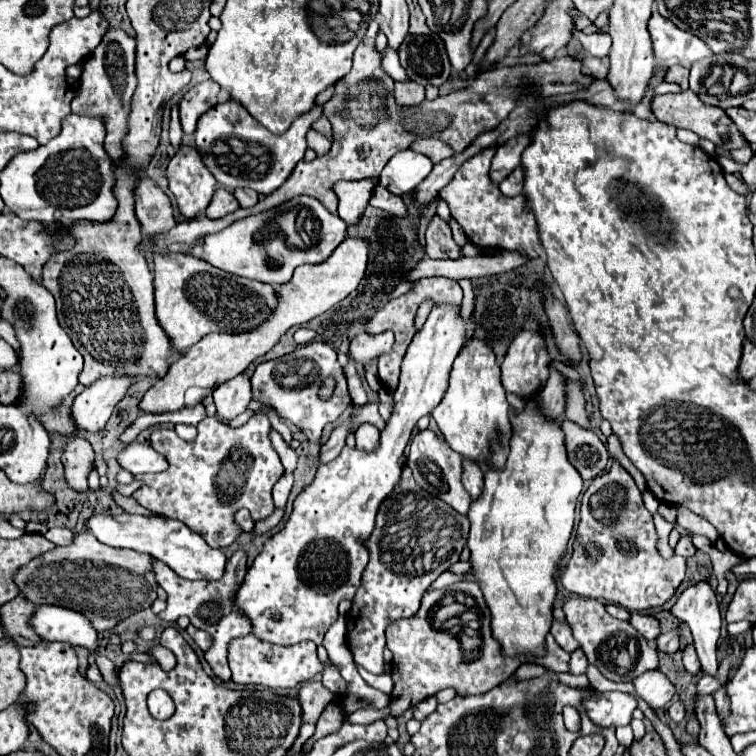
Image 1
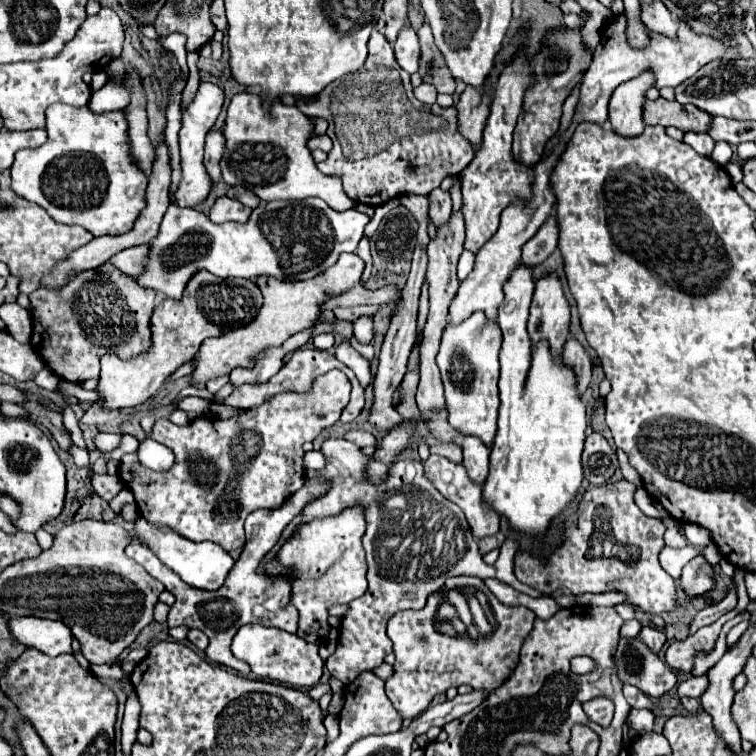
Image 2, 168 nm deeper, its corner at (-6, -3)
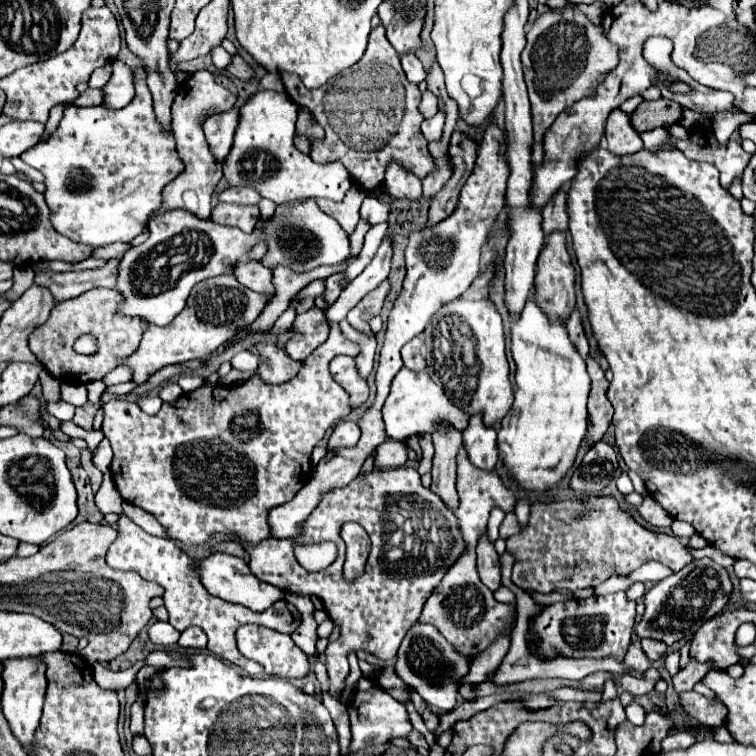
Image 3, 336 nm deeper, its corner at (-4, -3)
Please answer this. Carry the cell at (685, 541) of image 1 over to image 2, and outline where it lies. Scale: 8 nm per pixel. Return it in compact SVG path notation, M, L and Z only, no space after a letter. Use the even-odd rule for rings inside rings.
M697 556L687 562L679 582L687 600L707 596L715 588L715 570L703 556Z

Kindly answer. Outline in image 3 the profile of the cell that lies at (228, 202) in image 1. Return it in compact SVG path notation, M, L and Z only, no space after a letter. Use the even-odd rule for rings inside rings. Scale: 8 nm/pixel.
M219 202L211 212L213 222L237 226L243 232L251 232L259 222L259 216L261 214L257 206L239 206L239 204L225 204L225 202Z

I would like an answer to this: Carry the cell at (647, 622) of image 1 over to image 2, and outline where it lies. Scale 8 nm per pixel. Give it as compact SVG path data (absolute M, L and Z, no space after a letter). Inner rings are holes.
M643 628L643 630L641 630L641 640L649 646L651 652L659 654L659 650L661 650L663 644L665 644L665 632L659 630L659 628Z

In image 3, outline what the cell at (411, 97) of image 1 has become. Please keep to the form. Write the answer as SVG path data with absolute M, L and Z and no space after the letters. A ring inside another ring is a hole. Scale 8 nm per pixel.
M425 90L425 92L423 92L423 100L421 100L421 104L419 104L419 110L425 114L425 118L435 116L435 112L439 110L439 106L437 106L437 96L435 96L431 90Z

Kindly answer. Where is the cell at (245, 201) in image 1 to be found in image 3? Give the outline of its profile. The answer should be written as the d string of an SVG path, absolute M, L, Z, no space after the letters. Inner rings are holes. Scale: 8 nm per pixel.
M227 188L219 194L221 202L231 202L231 204L257 204L259 194L253 188Z

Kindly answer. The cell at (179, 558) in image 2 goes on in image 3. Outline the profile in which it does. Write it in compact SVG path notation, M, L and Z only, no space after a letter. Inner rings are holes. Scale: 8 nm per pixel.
M213 552L211 556L199 560L197 564L199 568L199 578L201 578L201 584L207 588L209 594L221 598L221 600L227 600L227 602L235 602L235 604L243 604L255 612L261 612L265 608L269 608L273 602L281 600L283 598L283 592L275 586L269 586L265 582L261 582L259 578L255 578L249 570L249 566L245 564L245 560L241 558L235 558L235 556L229 556L229 554L223 554L223 552Z

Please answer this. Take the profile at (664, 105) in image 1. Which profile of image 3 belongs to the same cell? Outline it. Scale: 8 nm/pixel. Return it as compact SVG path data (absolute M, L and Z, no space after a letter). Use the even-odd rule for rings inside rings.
M665 98L655 100L655 102L643 102L633 114L631 114L631 124L639 132L653 130L657 126L673 126L681 120L683 108L677 106L677 102L669 102Z

